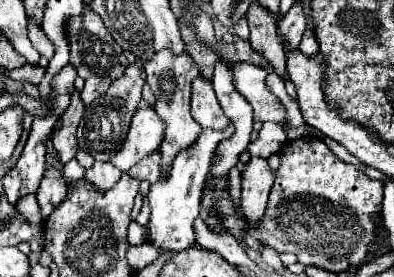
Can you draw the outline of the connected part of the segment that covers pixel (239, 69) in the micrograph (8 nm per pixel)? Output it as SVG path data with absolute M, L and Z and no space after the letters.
M239 62L239 64L231 64L233 68L233 76L235 76L235 88L249 100L249 104L253 106L253 118L257 122L277 122L283 130L285 136L291 138L303 138L309 134L309 126L289 126L287 124L287 110L285 106L279 102L279 98L275 94L271 94L265 86L265 76L267 72L259 66L247 64L247 62Z

